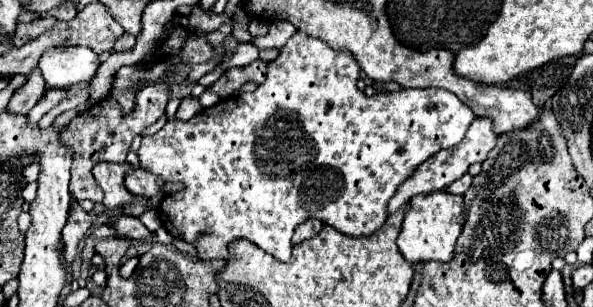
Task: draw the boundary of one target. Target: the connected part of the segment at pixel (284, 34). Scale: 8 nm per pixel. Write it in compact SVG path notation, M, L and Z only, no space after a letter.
M274 21L270 25L270 33L266 37L252 39L252 43L256 43L260 49L282 47L294 33L296 33L296 27L292 27L292 23L288 23L288 21Z

